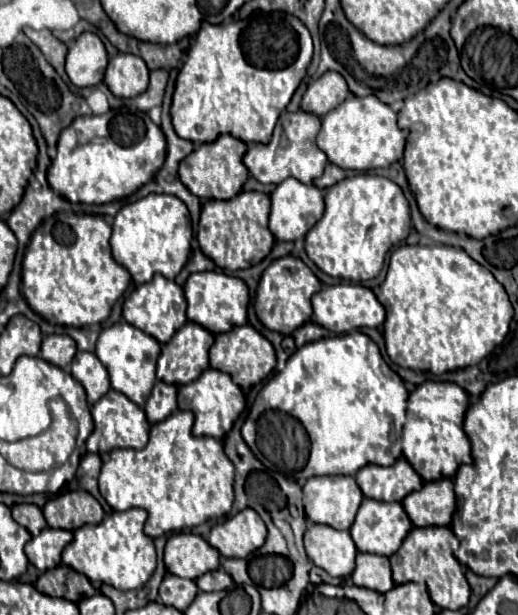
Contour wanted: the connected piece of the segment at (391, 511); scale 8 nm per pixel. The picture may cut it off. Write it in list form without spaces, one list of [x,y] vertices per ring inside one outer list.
[[[365,497],[349,531],[359,551],[389,557],[401,547],[411,527],[413,523],[401,503],[385,503]]]

